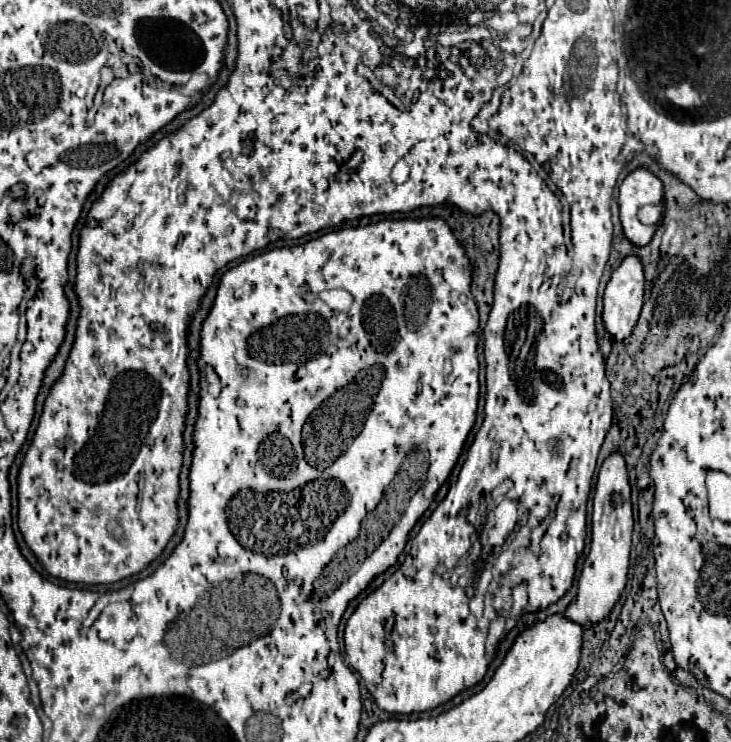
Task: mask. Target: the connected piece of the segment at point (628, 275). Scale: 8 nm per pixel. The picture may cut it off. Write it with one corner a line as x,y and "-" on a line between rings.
626,256
612,272
604,294
604,324
612,340
624,340
644,304
644,266
638,256

